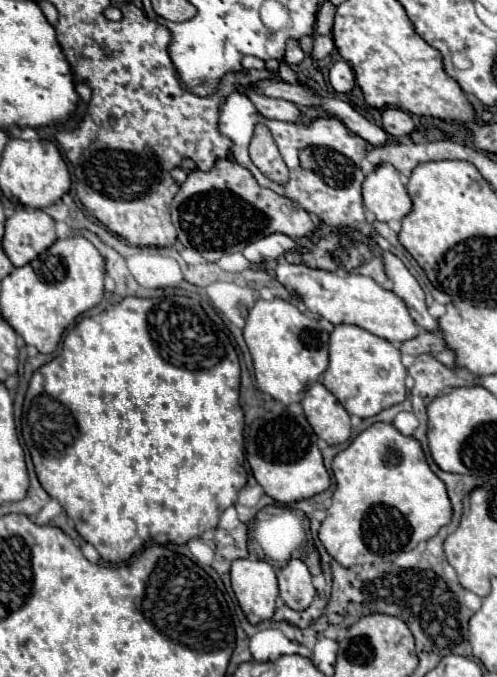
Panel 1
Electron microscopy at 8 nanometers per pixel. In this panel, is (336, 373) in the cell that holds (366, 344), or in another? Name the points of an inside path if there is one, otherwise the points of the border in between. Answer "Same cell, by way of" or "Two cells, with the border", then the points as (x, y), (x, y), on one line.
Same cell, by way of (346, 353)

